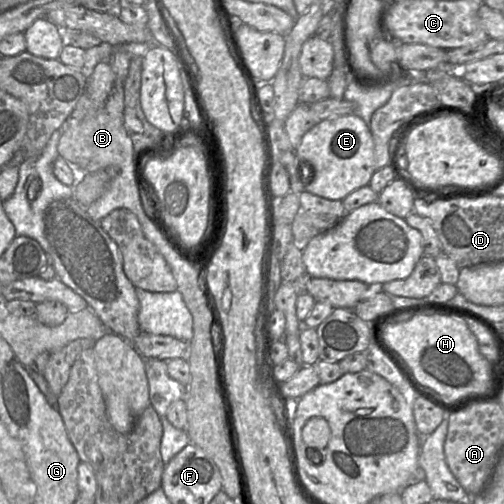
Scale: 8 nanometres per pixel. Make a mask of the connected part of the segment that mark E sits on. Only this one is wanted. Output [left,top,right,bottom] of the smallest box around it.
[295,114,375,201]

